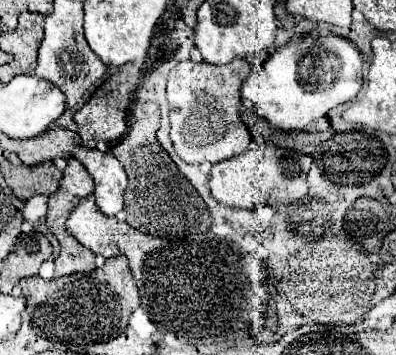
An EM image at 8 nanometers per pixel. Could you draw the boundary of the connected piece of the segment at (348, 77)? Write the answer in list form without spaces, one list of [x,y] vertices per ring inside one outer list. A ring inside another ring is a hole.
[[[304,35],[298,43],[276,49],[274,55],[242,85],[242,97],[250,99],[270,125],[282,131],[304,131],[330,109],[352,101],[362,89],[362,57],[358,49],[338,35]]]

